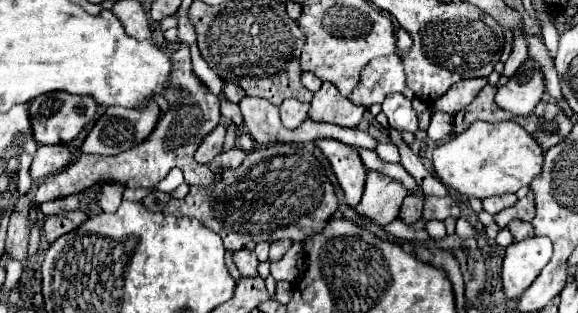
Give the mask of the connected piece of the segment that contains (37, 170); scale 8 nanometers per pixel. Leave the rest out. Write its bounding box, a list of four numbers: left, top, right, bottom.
[30,144,70,180]

